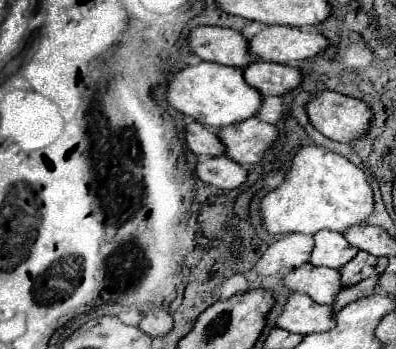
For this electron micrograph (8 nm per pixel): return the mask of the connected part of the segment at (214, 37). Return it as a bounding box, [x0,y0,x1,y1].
[187,26,251,66]

